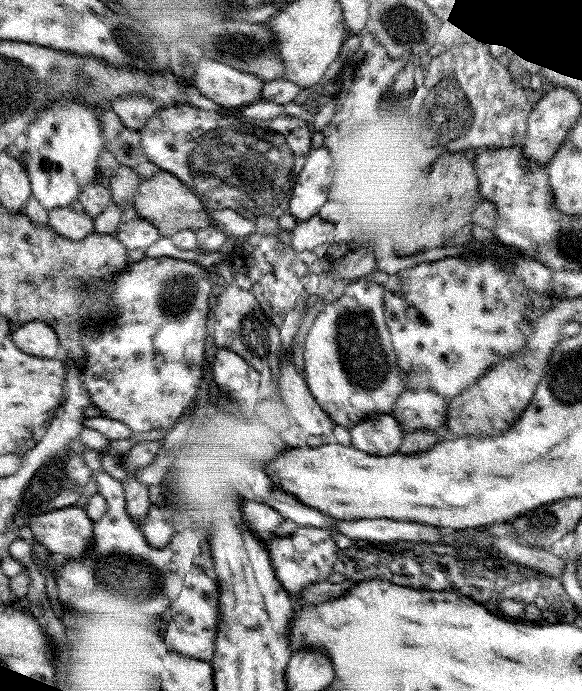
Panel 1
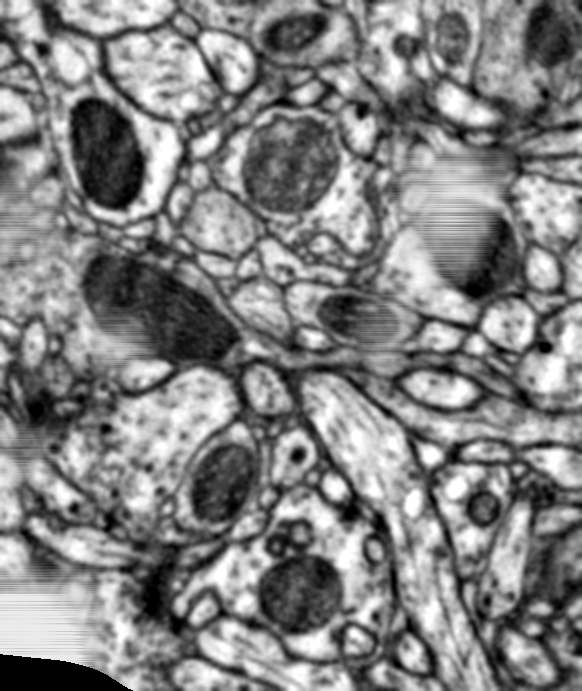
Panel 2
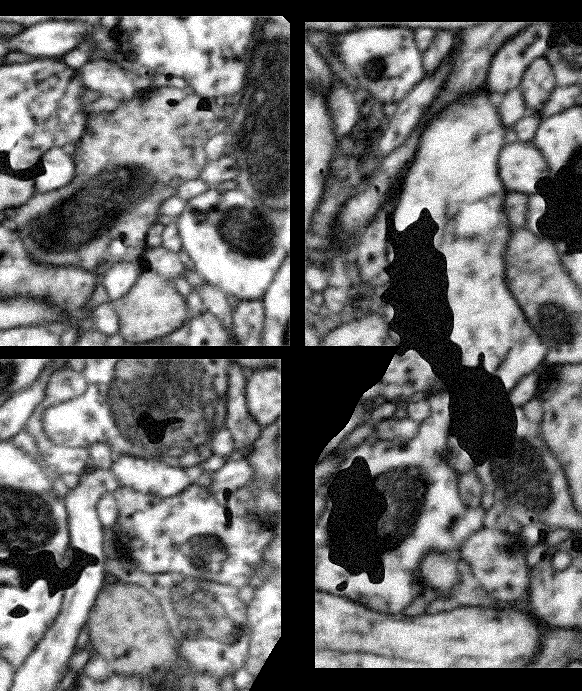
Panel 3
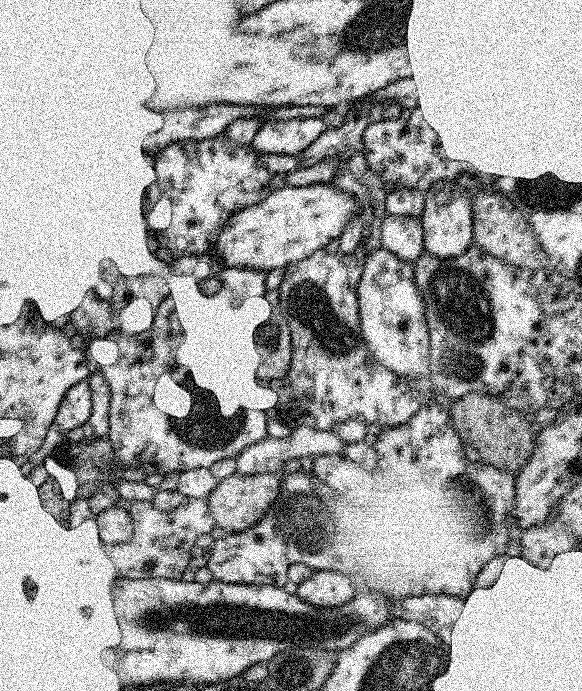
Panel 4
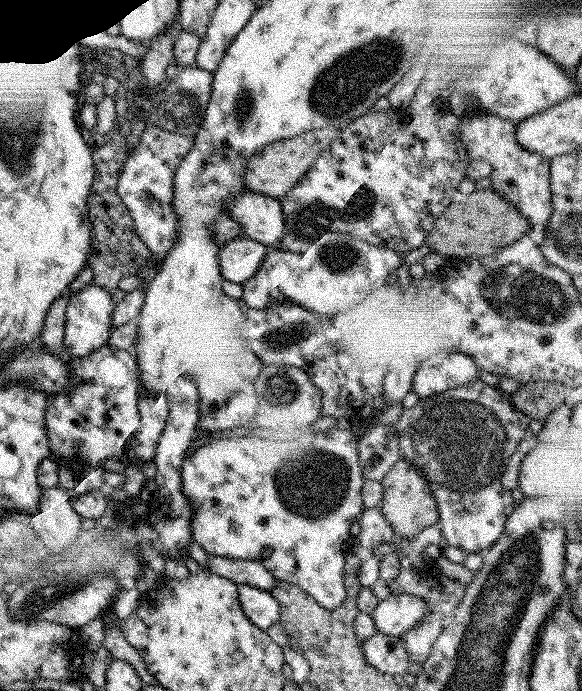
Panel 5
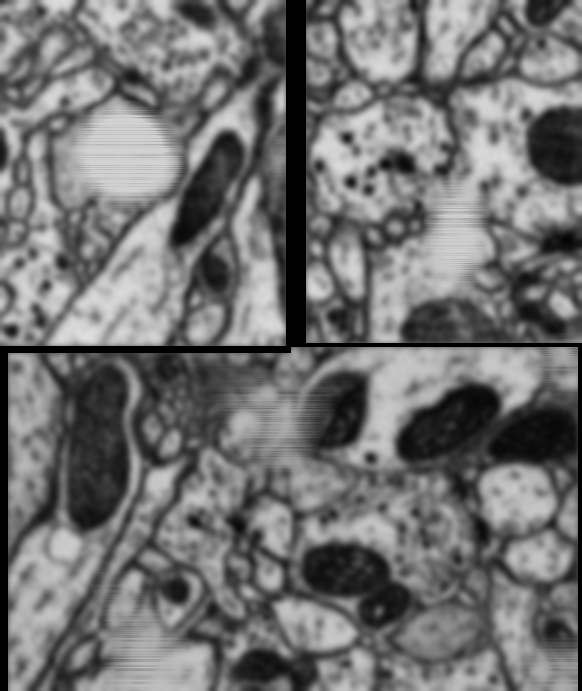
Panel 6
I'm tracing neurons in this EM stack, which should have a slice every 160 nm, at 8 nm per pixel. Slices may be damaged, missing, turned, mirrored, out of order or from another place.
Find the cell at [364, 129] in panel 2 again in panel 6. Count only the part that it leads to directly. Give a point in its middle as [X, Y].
[543, 159]

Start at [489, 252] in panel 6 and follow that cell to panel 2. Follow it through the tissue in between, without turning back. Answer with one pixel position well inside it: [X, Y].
[141, 372]

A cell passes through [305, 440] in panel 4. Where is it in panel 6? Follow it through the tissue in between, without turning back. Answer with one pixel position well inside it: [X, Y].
[40, 272]

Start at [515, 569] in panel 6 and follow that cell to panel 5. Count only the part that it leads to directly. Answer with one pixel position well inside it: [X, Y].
[576, 122]

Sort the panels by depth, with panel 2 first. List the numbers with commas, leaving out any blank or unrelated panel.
2, 3, 1, 5, 4, 6

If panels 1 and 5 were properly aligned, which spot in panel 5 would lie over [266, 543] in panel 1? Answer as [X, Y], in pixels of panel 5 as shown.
[91, 361]

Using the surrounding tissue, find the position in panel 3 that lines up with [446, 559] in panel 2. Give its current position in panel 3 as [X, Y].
[333, 663]

